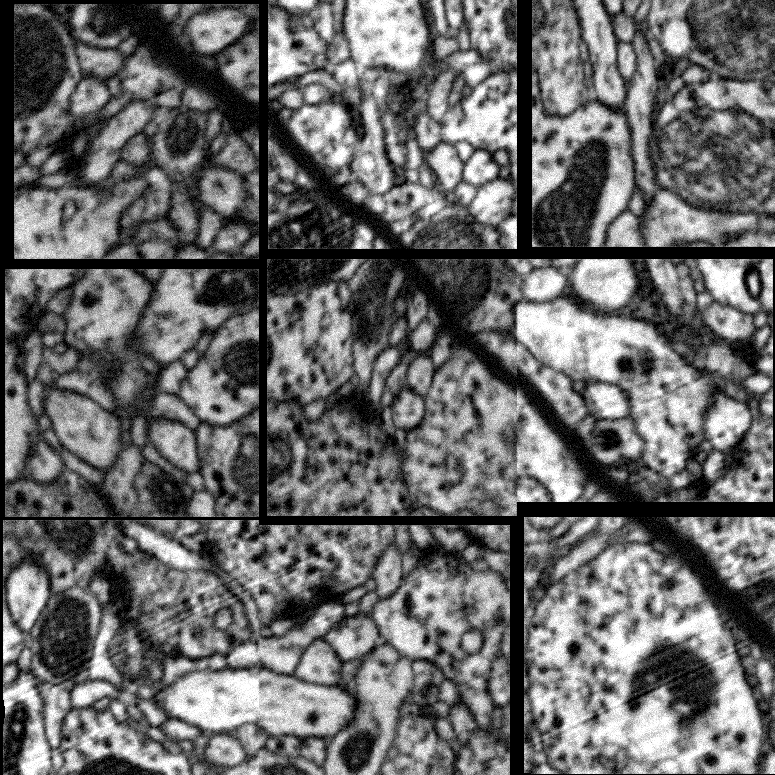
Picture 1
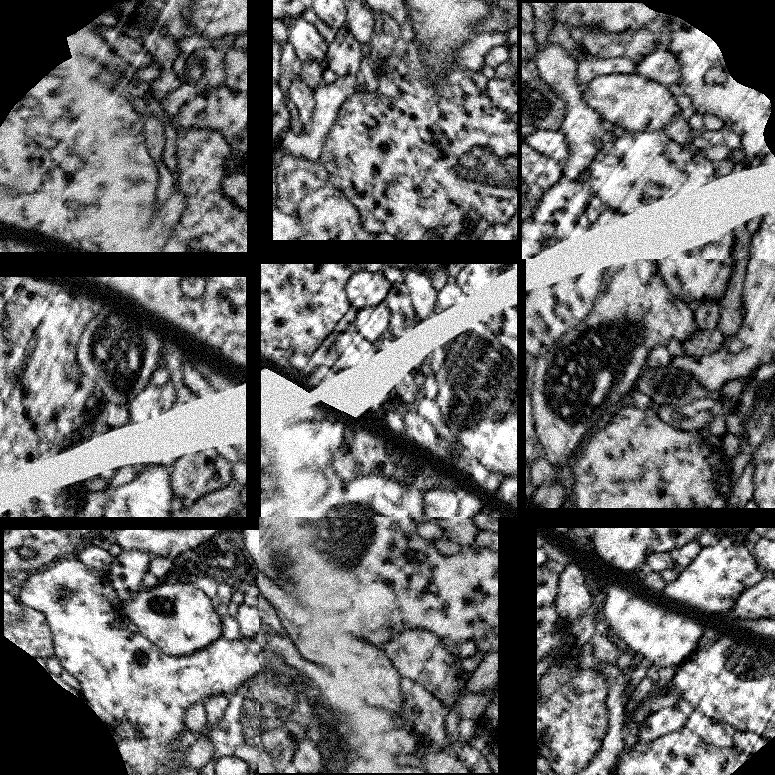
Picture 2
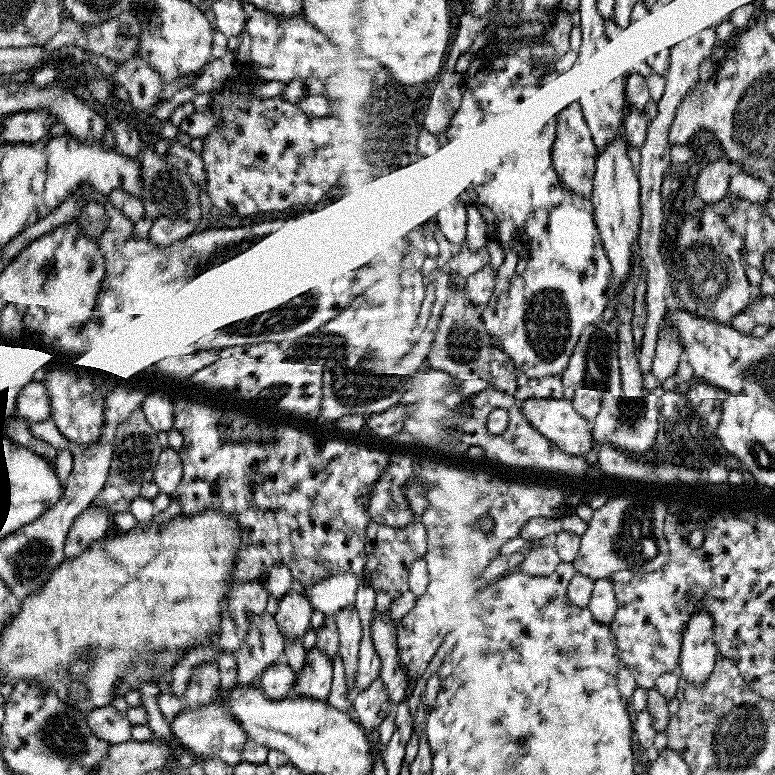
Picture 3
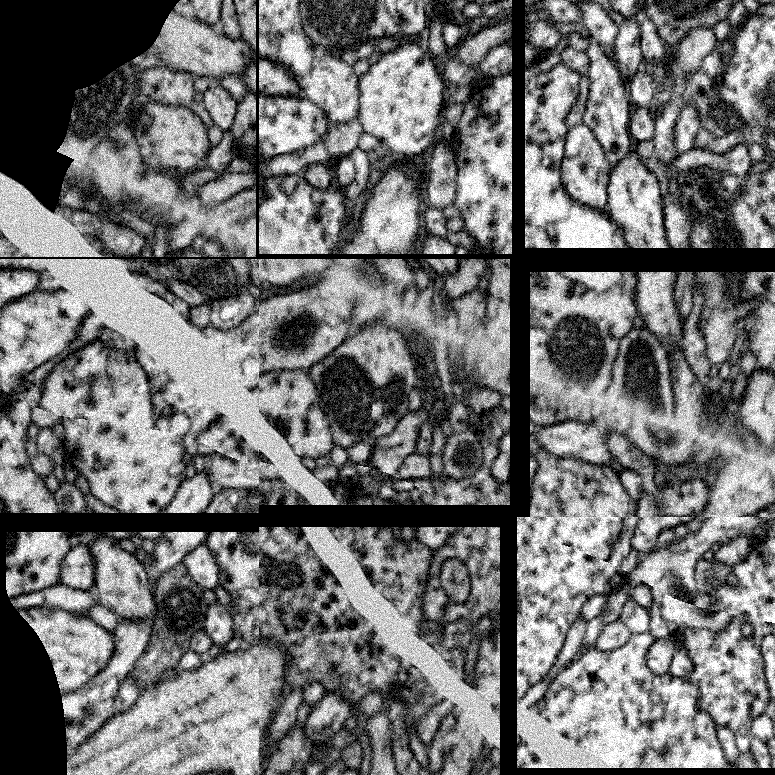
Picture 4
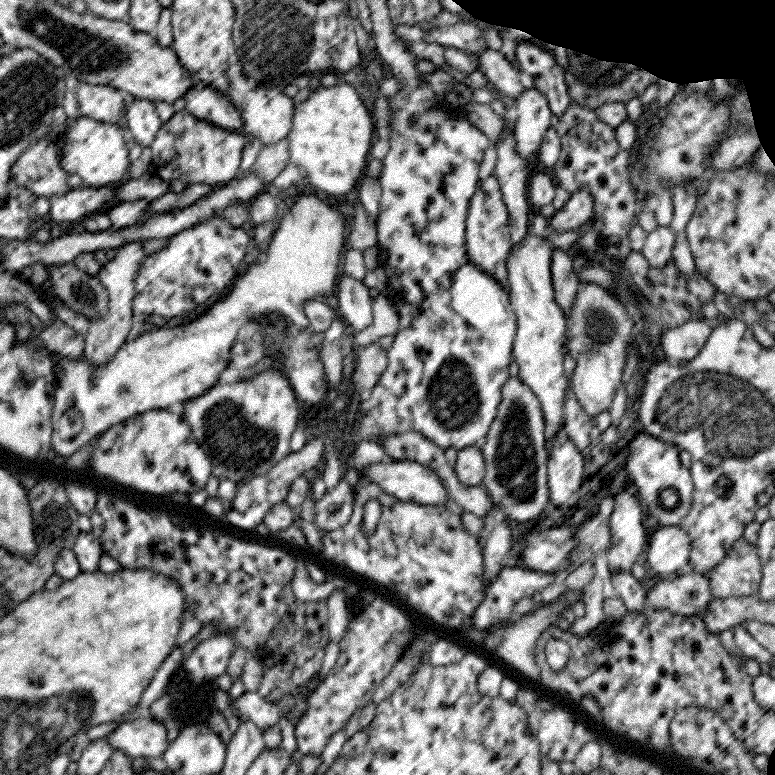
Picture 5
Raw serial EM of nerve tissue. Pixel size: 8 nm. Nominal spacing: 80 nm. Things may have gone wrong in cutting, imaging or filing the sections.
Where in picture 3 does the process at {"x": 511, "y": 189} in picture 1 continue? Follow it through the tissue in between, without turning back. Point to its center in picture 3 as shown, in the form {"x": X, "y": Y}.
{"x": 478, "y": 288}

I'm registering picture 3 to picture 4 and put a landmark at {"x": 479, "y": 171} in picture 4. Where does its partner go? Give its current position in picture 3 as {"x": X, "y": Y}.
{"x": 482, "y": 111}

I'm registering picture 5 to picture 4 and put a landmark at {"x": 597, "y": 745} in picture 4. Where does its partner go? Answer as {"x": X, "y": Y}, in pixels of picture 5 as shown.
{"x": 420, "y": 765}

